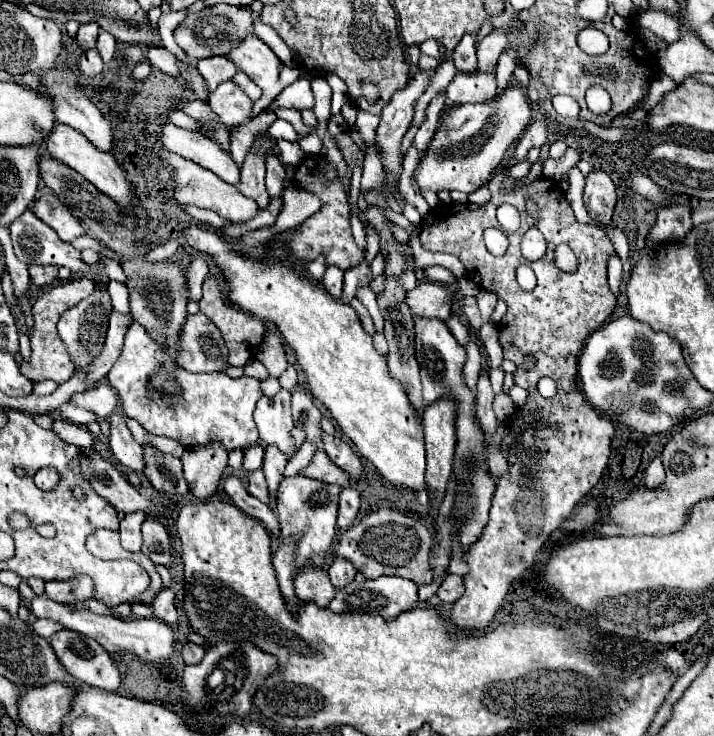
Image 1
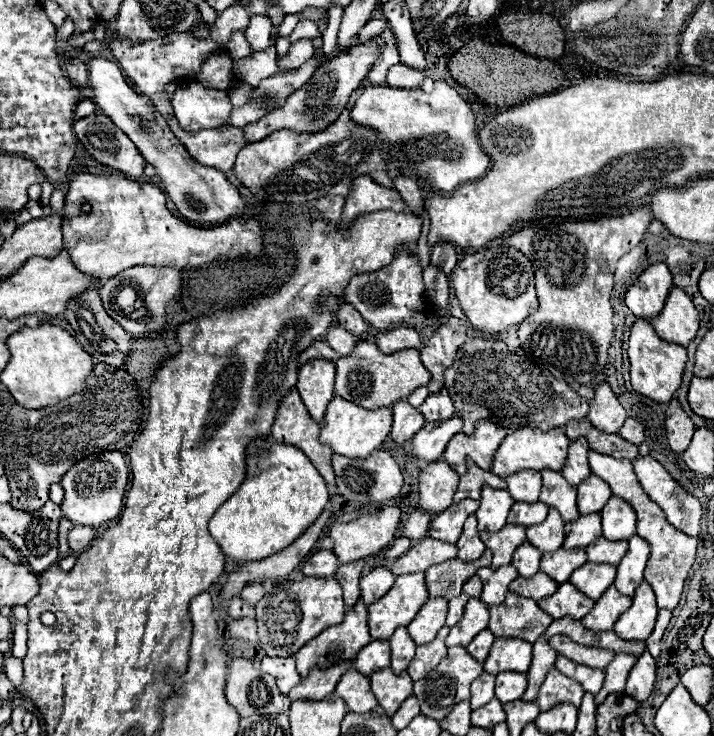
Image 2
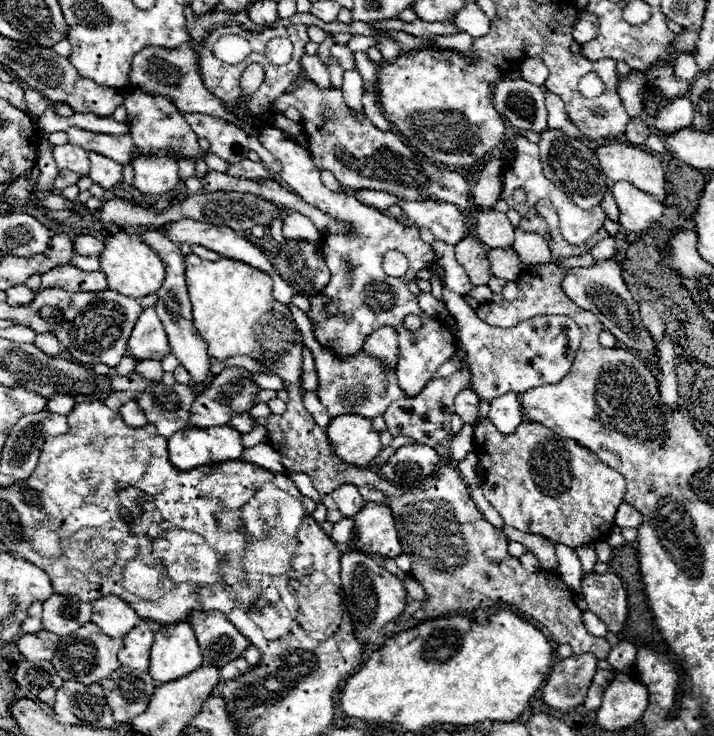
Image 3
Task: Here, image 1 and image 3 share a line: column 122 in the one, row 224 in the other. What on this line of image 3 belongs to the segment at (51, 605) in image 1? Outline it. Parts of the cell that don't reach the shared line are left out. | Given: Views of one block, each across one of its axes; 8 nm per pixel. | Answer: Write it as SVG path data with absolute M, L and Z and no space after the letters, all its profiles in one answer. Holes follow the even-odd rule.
M616 182L612 186L612 194L616 198L620 220L618 224L630 232L642 232L650 228L662 216L662 202L654 196L634 188L630 182Z

